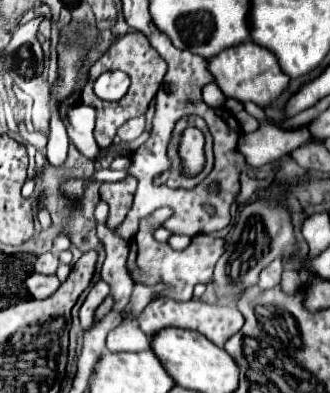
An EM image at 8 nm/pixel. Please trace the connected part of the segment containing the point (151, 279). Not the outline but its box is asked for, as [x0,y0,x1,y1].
[127,208,225,300]

